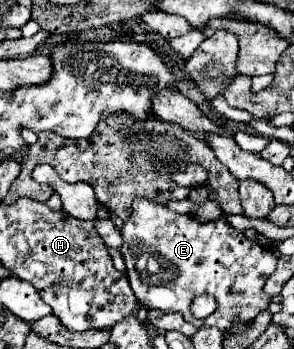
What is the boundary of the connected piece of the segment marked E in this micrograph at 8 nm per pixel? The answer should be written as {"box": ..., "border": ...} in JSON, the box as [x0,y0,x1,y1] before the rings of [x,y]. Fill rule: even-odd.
{"box":[121,199,277,331],"border":[[[135,199],[131,219],[121,231],[121,255],[127,265],[127,277],[137,301],[147,309],[163,313],[181,313],[195,327],[217,327],[225,331],[233,317],[253,321],[259,311],[267,309],[263,283],[275,271],[277,257],[273,251],[249,241],[225,219],[199,223],[191,215],[173,213],[169,207],[149,199]],[[199,295],[211,295],[217,301],[215,313],[207,319],[195,319],[189,305]]]}

